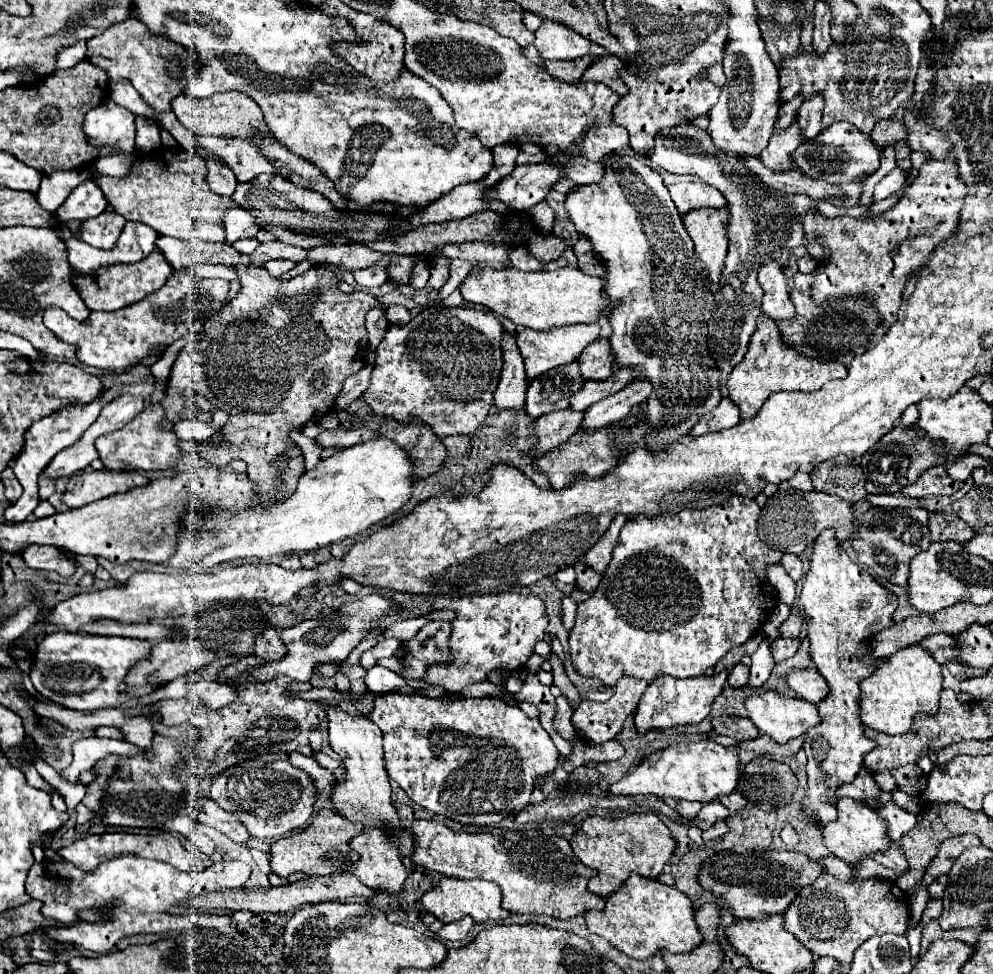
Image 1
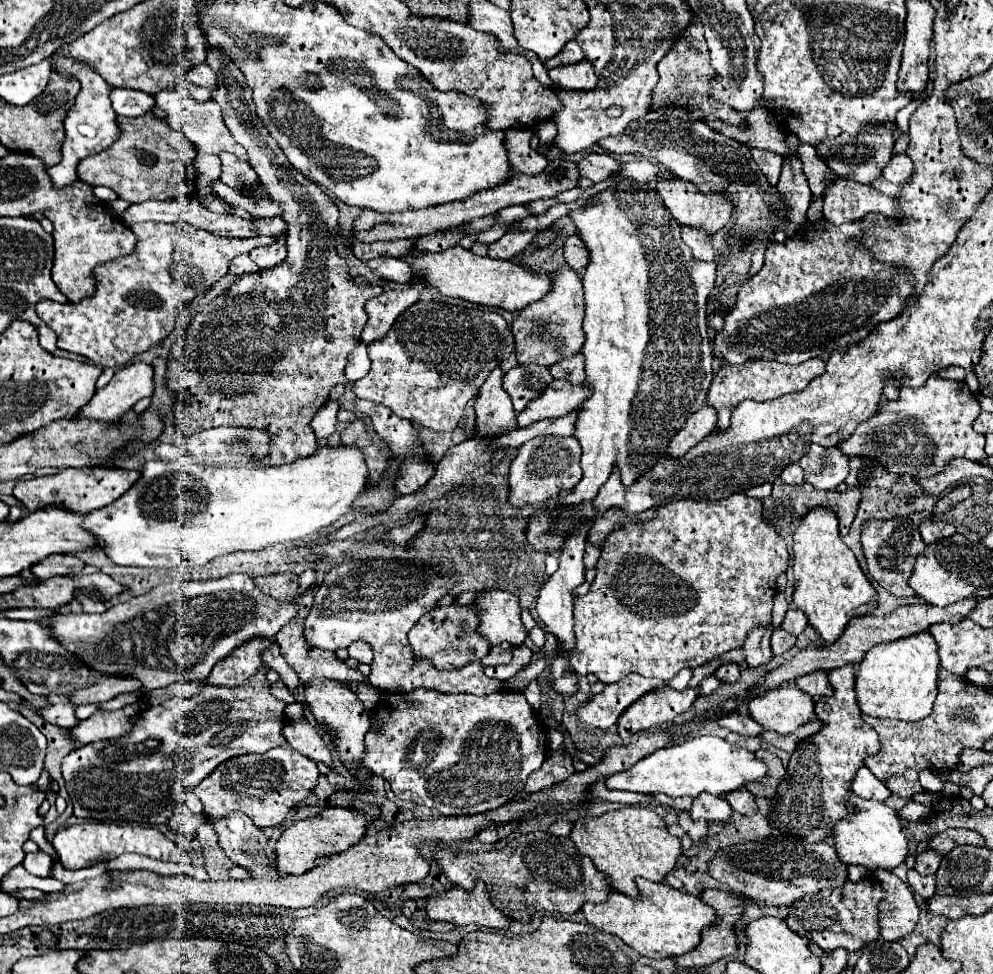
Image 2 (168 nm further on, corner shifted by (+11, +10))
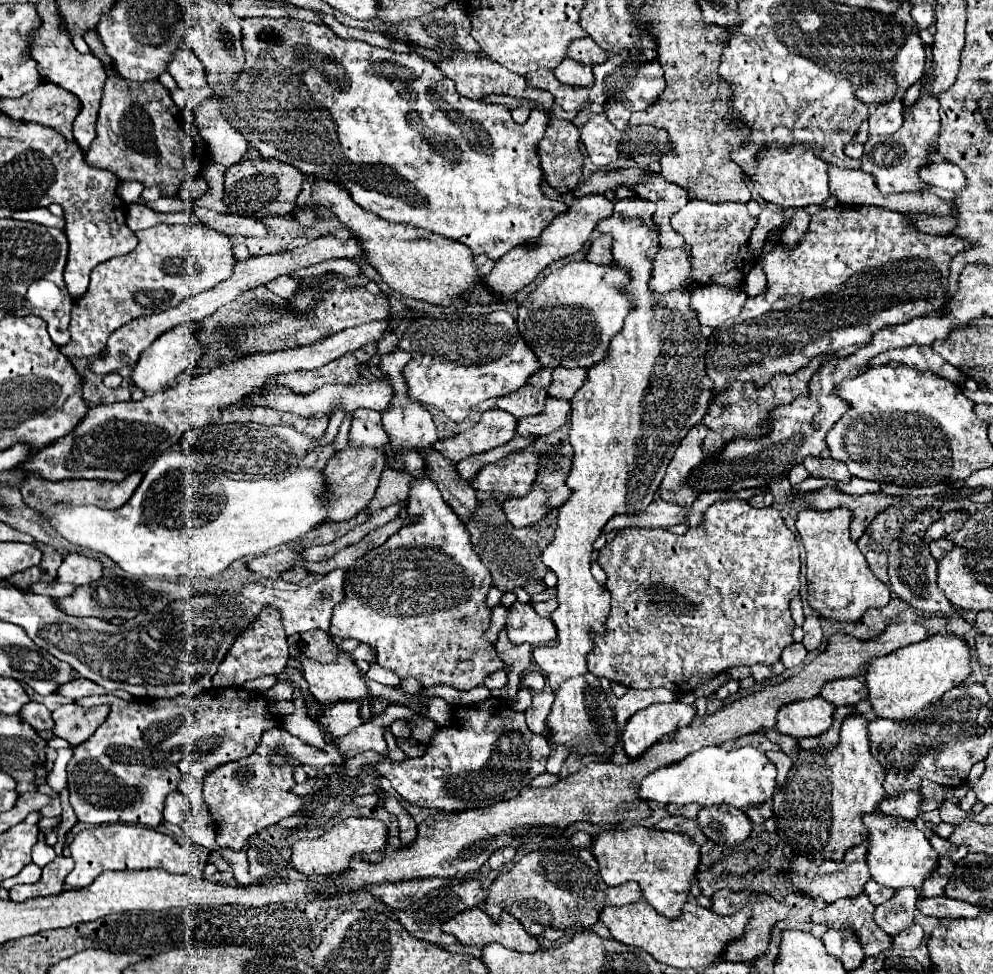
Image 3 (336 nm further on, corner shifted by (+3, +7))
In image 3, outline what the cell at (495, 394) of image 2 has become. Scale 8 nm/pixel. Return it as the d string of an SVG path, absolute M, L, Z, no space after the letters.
M488 410L482 414L480 422L472 430L438 440L434 444L434 450L438 450L452 462L460 462L468 456L508 444L514 436L516 436L516 418L502 410Z

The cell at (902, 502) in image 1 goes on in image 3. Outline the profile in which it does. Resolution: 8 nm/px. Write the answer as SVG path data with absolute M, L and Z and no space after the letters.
M809 477L802 483L792 486L792 494L797 495L799 492L807 492L810 490L819 489L826 486L836 487L836 481L832 479Z

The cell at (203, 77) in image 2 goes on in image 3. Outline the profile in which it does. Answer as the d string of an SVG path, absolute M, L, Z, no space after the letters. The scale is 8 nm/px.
M178 48L166 68L184 90L206 86L206 70L192 48Z

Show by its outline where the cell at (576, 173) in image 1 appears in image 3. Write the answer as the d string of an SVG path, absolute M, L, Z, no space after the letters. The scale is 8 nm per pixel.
M654 176L648 182L630 186L634 192L638 192L640 198L646 200L654 200L656 202L656 212L652 214L652 222L658 226L658 236L662 246L682 246L682 236L672 228L670 218L682 208L686 206L686 202L690 202L690 194L688 190L670 184L666 178L662 176Z

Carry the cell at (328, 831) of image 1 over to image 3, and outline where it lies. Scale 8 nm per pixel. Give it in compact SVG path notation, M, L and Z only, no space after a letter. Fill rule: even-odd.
M344 818L344 820L336 822L328 832L324 832L320 838L294 842L292 864L298 872L302 872L306 876L310 876L312 872L322 874L322 876L344 874L344 872L350 870L350 860L354 856L362 856L362 860L372 862L372 864L382 862L384 852L386 852L386 844L388 844L388 828L380 820L374 820L374 818ZM308 866L314 866L314 870L308 872Z

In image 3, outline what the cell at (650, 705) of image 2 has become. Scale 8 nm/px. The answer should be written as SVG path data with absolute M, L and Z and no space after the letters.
M672 702L672 704L654 704L646 710L632 714L622 732L624 752L630 760L644 754L650 746L658 744L662 738L670 736L682 726L688 726L696 714L692 704Z

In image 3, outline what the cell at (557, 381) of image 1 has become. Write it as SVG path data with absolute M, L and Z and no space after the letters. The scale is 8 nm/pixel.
M546 368L542 374L534 374L522 390L516 390L510 396L502 396L496 400L496 408L514 414L516 418L536 416L544 410L544 400L548 396L548 388L552 384L552 370Z

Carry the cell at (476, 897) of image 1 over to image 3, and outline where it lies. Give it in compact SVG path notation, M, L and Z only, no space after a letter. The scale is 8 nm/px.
M482 908L466 910L466 914L454 916L450 922L442 926L442 932L452 934L462 946L478 946L498 942L516 952L536 952L540 944L534 936L526 934L526 930L510 918L510 914L502 914L500 922L494 922Z

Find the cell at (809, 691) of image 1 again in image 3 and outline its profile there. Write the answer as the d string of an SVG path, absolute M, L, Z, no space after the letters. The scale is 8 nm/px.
M842 678L838 682L828 682L822 686L822 698L834 706L856 706L860 700L868 698L868 688L858 678Z

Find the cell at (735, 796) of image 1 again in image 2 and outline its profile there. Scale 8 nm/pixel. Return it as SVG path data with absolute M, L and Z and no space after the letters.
M738 789L738 791L730 791L724 795L724 799L730 803L730 807L740 813L740 815L754 815L756 813L756 803L754 803L754 797L744 789Z

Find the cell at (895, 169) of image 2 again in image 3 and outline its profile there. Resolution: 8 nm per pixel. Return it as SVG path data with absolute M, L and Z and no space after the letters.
M950 162L926 166L926 170L922 172L922 178L926 178L926 182L930 182L930 186L940 186L940 188L946 188L952 192L960 192L966 188L964 172Z

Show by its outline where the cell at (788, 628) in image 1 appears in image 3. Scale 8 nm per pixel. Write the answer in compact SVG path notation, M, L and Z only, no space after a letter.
M816 614L814 616L808 616L804 620L804 626L802 628L804 628L804 640L802 640L802 644L806 646L808 652L816 650L822 644L822 628L820 628L818 616Z

